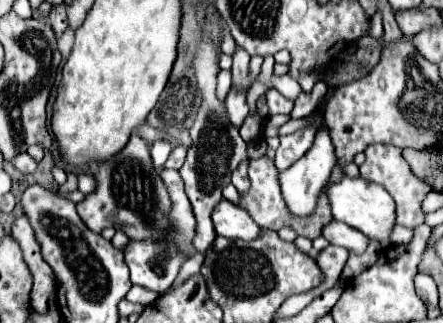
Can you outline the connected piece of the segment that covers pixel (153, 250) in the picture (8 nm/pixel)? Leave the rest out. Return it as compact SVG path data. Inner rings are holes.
M162 169L160 175L170 191L174 231L164 241L130 241L124 249L124 257L126 257L126 265L130 269L132 285L140 285L140 287L156 291L156 293L162 293L172 285L182 263L188 259L188 255L192 251L192 237L194 237L194 213L190 211L190 201L186 199L180 173L172 171L172 169Z

